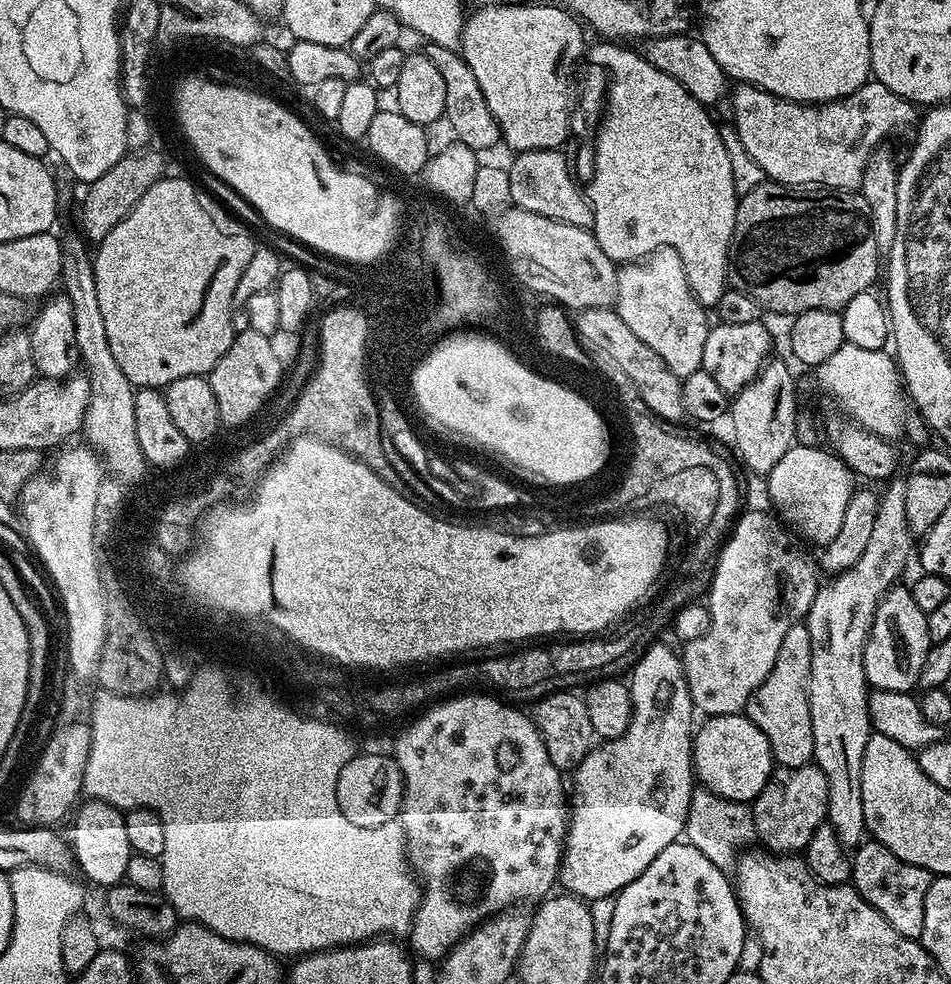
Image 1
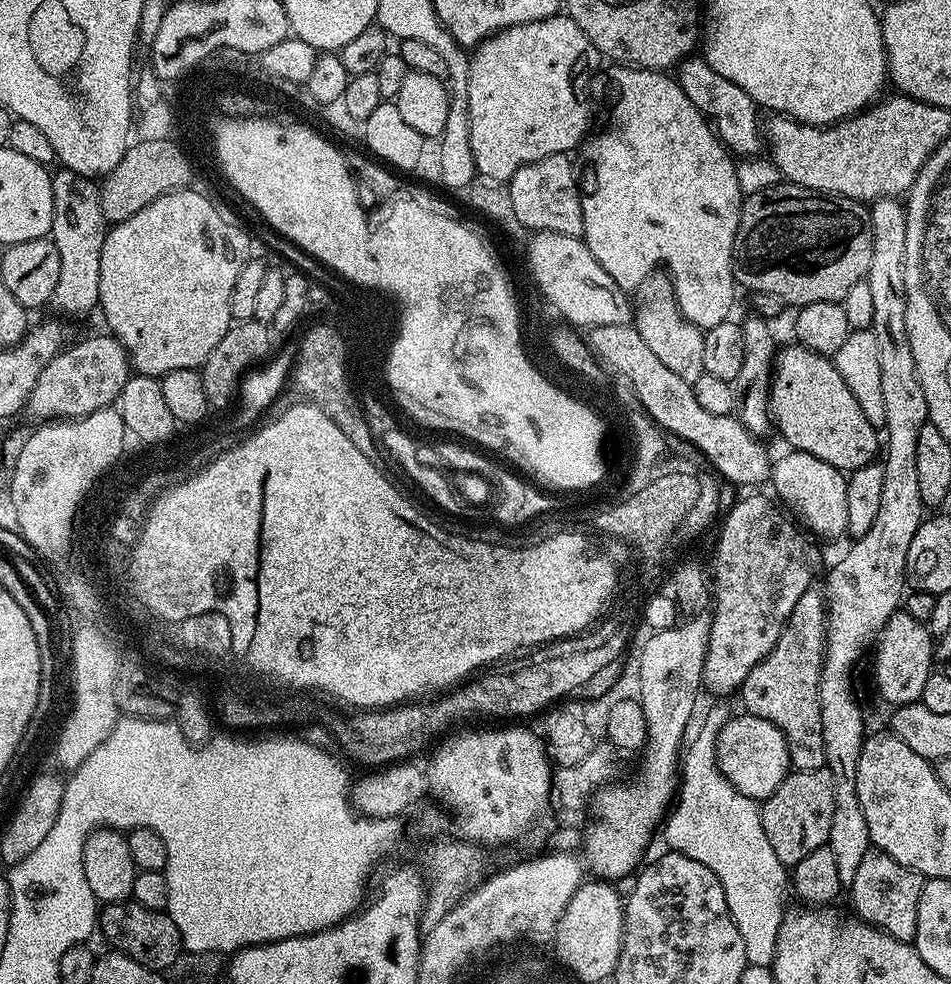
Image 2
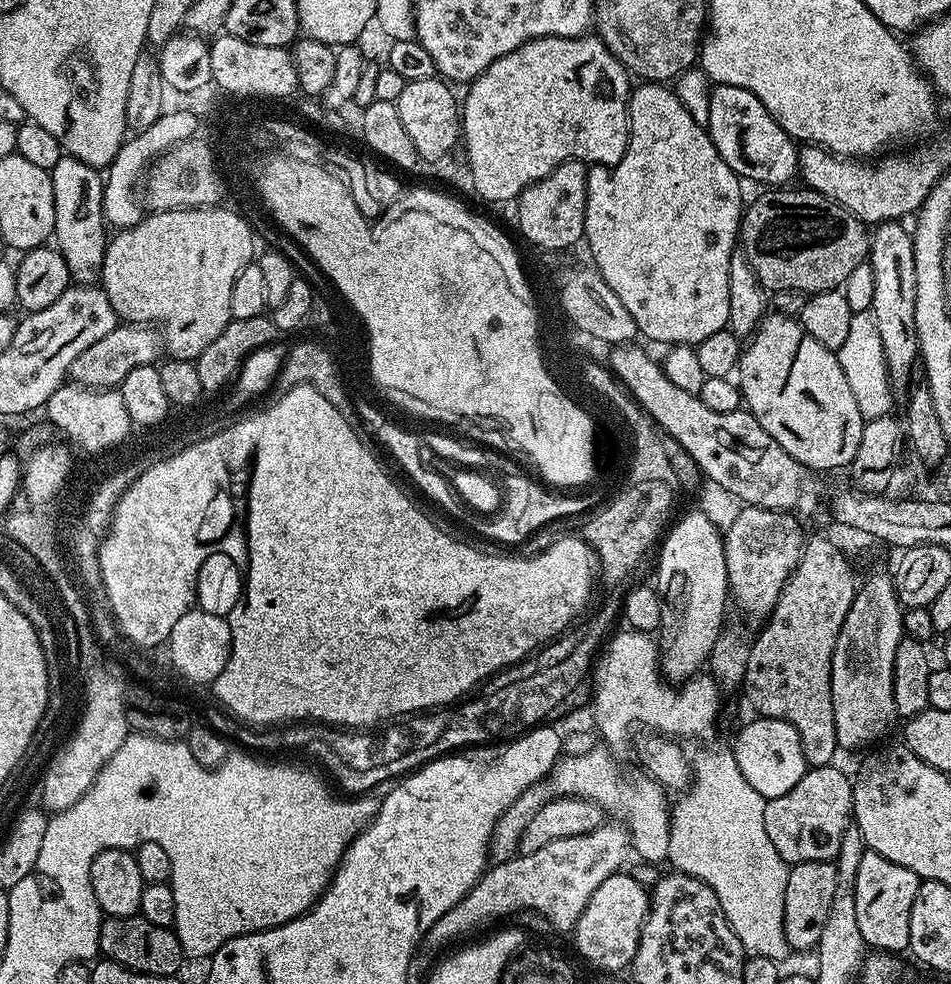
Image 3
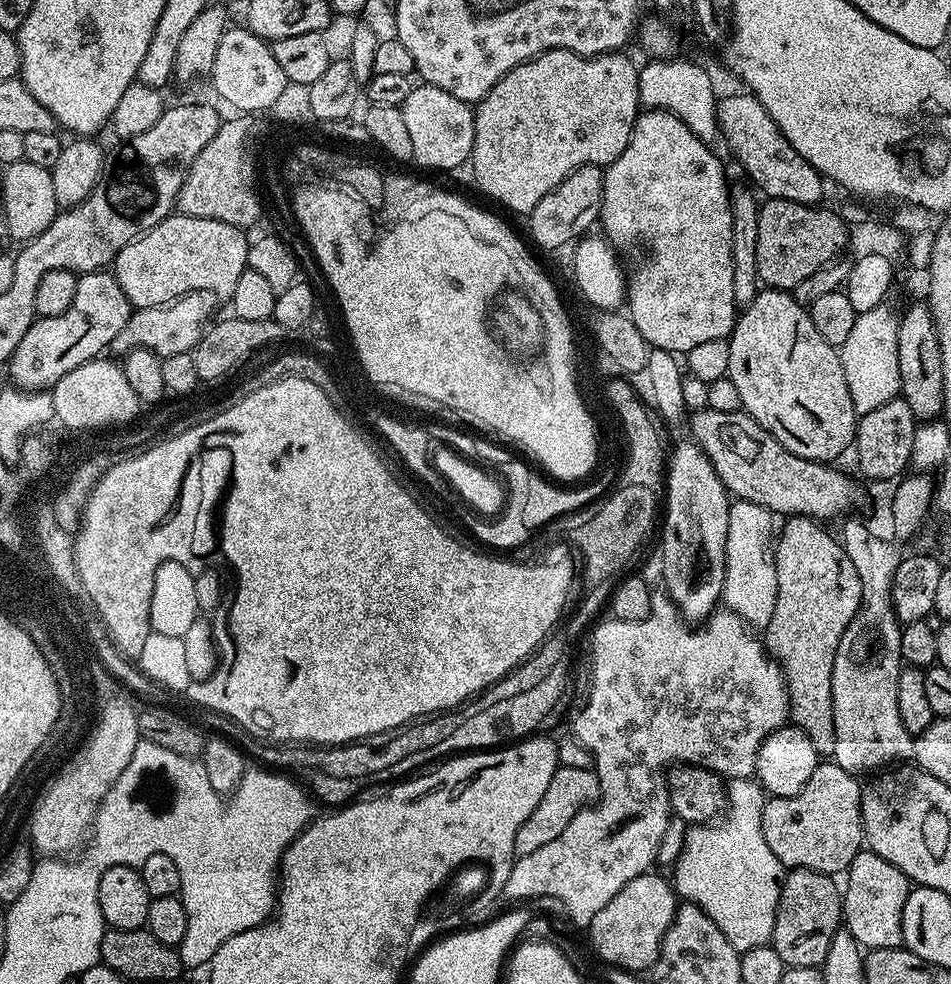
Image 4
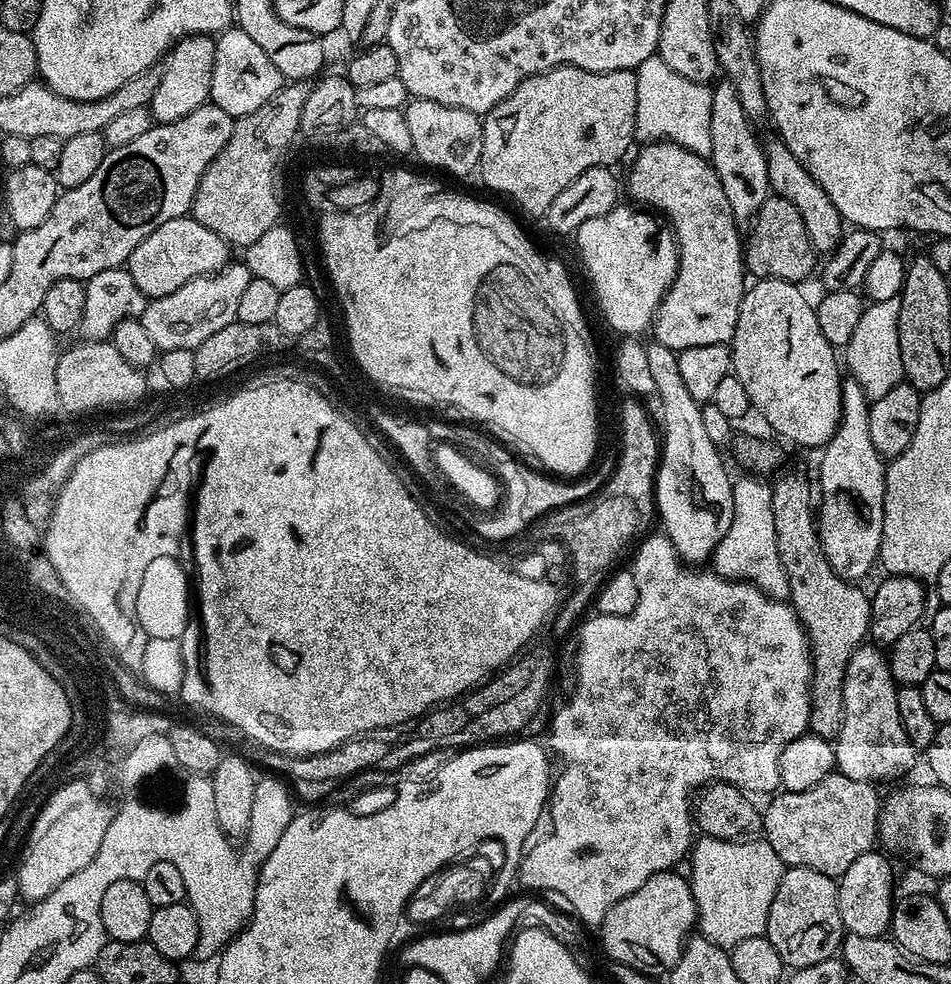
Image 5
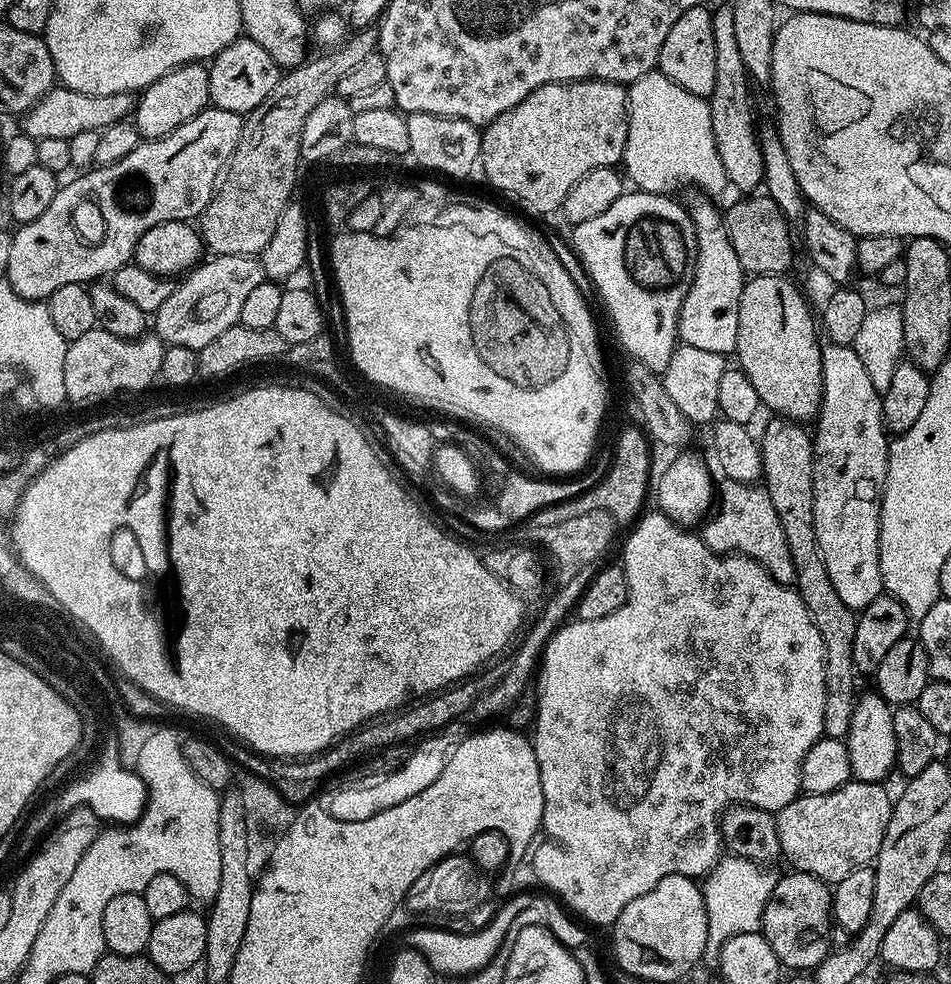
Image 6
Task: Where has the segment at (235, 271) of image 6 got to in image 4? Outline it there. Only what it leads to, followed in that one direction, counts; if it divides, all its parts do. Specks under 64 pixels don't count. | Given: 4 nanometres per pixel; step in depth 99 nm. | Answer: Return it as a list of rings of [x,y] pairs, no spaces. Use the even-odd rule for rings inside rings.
[[[188,292],[184,296],[179,296],[177,300],[171,300],[162,306],[137,308],[126,322],[126,326],[122,326],[122,334],[114,338],[111,351],[127,354],[132,348],[145,348],[161,358],[170,354],[191,352],[198,341],[204,337],[213,319],[211,302],[213,303],[203,292]]]

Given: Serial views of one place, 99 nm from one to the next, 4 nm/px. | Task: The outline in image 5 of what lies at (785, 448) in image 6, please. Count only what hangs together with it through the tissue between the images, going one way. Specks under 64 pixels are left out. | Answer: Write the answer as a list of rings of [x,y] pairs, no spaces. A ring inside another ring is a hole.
[[[788,472],[785,476],[777,475],[775,477],[776,485],[770,488],[772,494],[772,509],[774,510],[774,530],[776,531],[776,537],[778,538],[778,558],[782,562],[782,566],[786,570],[788,575],[788,581],[790,582],[790,590],[792,591],[790,597],[790,603],[796,616],[800,619],[801,624],[804,625],[804,632],[808,636],[808,650],[812,654],[812,683],[810,685],[810,695],[812,698],[812,709],[810,710],[810,718],[808,719],[808,726],[813,736],[821,736],[827,740],[835,741],[840,727],[843,726],[843,679],[846,678],[847,663],[850,662],[851,655],[854,654],[856,648],[865,643],[866,637],[869,635],[868,624],[872,620],[872,602],[867,591],[863,592],[863,587],[857,586],[855,583],[844,580],[838,574],[834,574],[834,570],[830,566],[830,562],[826,562],[824,552],[820,548],[820,534],[818,531],[818,520],[814,515],[814,504],[808,499],[813,499],[814,492],[808,489],[808,480],[800,472]]]

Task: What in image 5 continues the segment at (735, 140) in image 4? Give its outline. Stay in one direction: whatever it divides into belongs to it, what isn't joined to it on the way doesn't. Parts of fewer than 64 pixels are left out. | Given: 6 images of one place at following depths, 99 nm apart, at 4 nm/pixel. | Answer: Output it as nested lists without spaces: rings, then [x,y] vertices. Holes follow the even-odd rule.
[[[772,138],[772,141],[766,144],[766,157],[768,160],[768,187],[775,195],[791,202],[798,210],[798,214],[806,226],[806,234],[810,238],[812,249],[818,254],[835,252],[846,228],[834,202],[830,202],[826,190],[822,190],[822,186],[818,186],[818,182],[814,182],[814,178],[810,178],[810,174],[800,165],[798,158],[794,158],[794,154],[790,154],[790,150],[783,140]]]

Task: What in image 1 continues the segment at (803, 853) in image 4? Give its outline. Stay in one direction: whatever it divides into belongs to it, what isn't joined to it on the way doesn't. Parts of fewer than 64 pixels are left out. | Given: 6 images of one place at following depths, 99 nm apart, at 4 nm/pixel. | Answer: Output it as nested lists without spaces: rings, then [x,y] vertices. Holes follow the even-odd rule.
[[[815,763],[797,768],[777,767],[764,789],[751,801],[755,839],[773,854],[800,854],[807,848],[814,830],[825,823],[828,814],[826,774]]]

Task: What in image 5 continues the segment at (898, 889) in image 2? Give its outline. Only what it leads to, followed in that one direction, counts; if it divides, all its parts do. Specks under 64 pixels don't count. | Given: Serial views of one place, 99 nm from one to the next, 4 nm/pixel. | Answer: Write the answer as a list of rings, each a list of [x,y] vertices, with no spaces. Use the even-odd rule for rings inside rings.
[[[873,850],[854,858],[850,870],[838,877],[838,906],[842,914],[845,933],[862,938],[884,936],[892,926],[892,864],[883,851]]]

